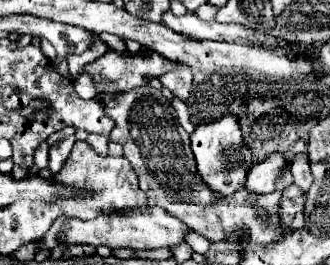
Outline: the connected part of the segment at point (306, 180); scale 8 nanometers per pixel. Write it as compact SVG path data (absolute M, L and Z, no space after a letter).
M296 154L292 160L292 176L294 176L294 184L305 193L308 192L312 184L312 174L310 171L310 162L306 154Z

